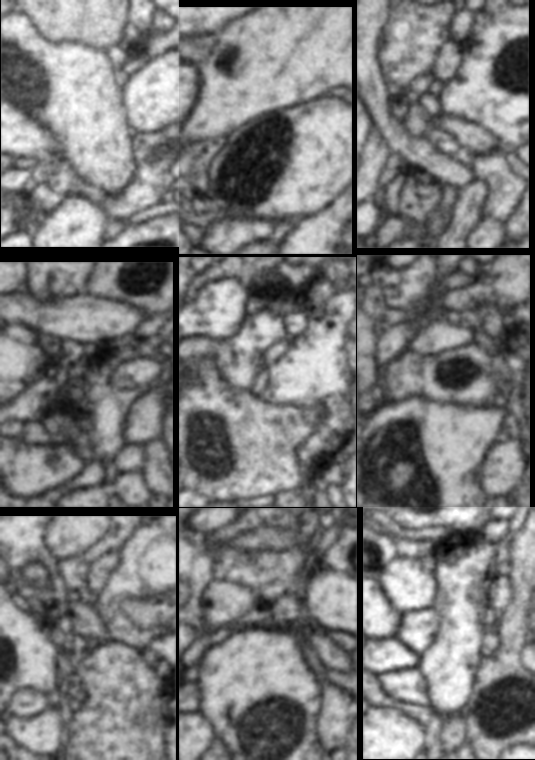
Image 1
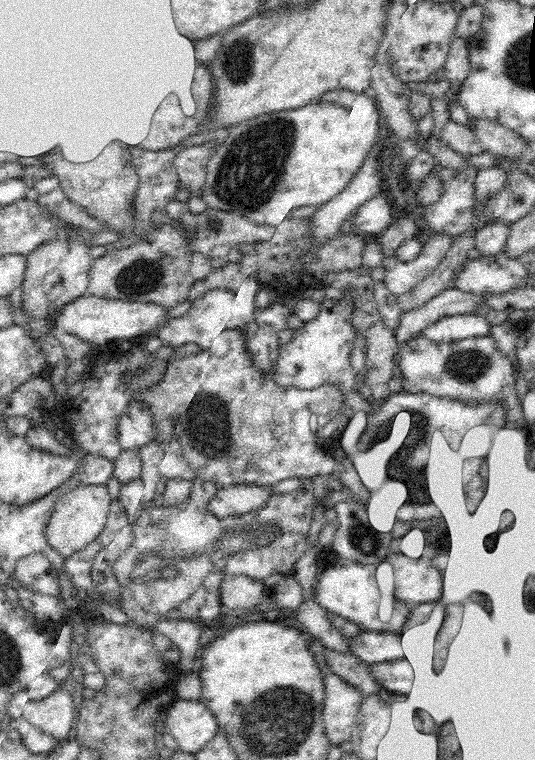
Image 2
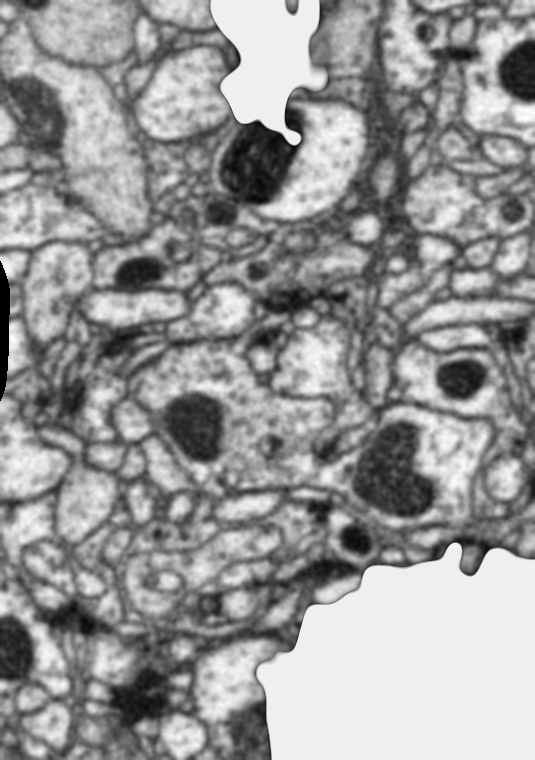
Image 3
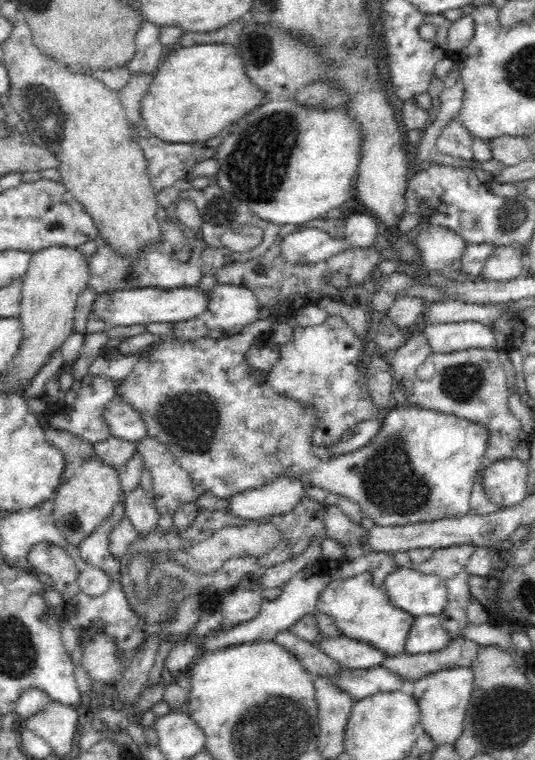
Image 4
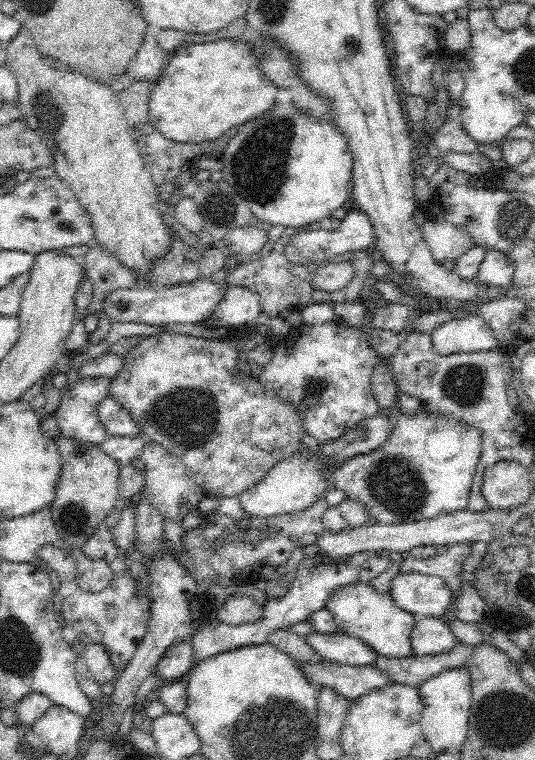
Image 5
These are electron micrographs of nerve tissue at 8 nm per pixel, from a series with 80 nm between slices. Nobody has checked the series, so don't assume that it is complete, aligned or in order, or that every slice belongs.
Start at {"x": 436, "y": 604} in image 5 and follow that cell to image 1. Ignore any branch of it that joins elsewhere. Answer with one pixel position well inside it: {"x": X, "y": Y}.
{"x": 409, "y": 587}

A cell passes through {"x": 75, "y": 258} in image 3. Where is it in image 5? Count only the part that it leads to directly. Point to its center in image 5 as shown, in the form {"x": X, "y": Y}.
{"x": 48, "y": 311}

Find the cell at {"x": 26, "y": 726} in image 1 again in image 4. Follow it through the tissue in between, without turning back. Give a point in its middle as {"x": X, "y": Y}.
{"x": 57, "y": 723}

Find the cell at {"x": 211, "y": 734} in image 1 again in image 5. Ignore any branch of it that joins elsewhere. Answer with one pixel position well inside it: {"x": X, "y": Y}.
{"x": 175, "y": 739}

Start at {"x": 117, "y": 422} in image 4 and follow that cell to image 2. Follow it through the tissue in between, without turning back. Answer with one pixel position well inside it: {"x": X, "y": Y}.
{"x": 136, "y": 428}

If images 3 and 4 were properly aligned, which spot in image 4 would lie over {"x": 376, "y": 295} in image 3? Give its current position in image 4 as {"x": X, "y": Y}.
{"x": 376, "y": 295}

